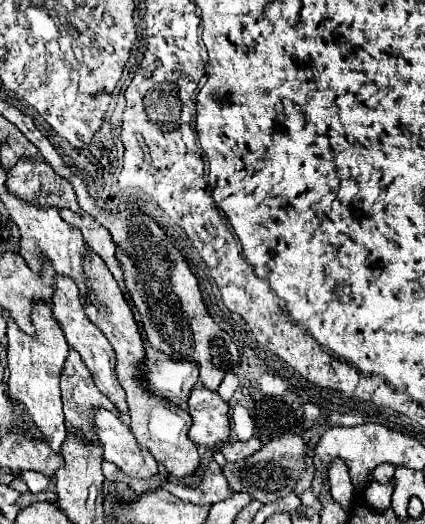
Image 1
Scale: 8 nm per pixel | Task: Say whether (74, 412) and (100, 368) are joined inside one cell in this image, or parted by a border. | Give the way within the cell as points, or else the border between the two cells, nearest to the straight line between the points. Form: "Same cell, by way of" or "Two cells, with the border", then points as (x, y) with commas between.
Two cells, with the border (70, 347), (81, 357), (82, 363), (93, 377), (95, 386), (124, 415)

